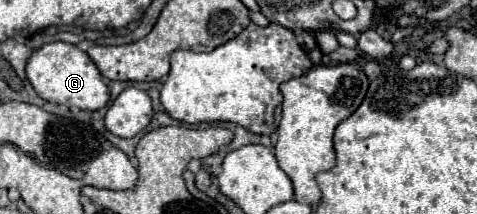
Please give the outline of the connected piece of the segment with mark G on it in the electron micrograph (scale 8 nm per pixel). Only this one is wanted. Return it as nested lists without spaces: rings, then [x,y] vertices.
[[[50,42],[36,50],[26,64],[26,78],[40,98],[54,104],[70,104],[80,110],[96,111],[104,108],[110,100],[108,86],[90,56],[68,42]]]

